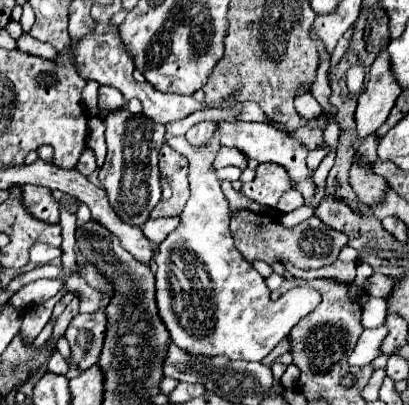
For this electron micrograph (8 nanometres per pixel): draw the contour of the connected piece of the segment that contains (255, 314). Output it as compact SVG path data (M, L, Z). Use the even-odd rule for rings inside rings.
M214 134L212 142L204 150L192 150L192 144L186 142L184 136L168 136L166 144L176 152L184 154L190 160L190 200L186 202L184 212L180 214L180 226L158 246L156 262L156 306L158 316L168 328L172 342L190 354L222 354L230 360L262 360L270 354L270 350L292 330L292 326L312 312L321 302L318 290L310 286L294 286L278 300L270 299L270 290L252 264L234 250L232 254L216 254L212 248L212 234L232 236L228 222L230 222L230 208L220 190L220 182L212 168L212 162L220 150L220 136Z

